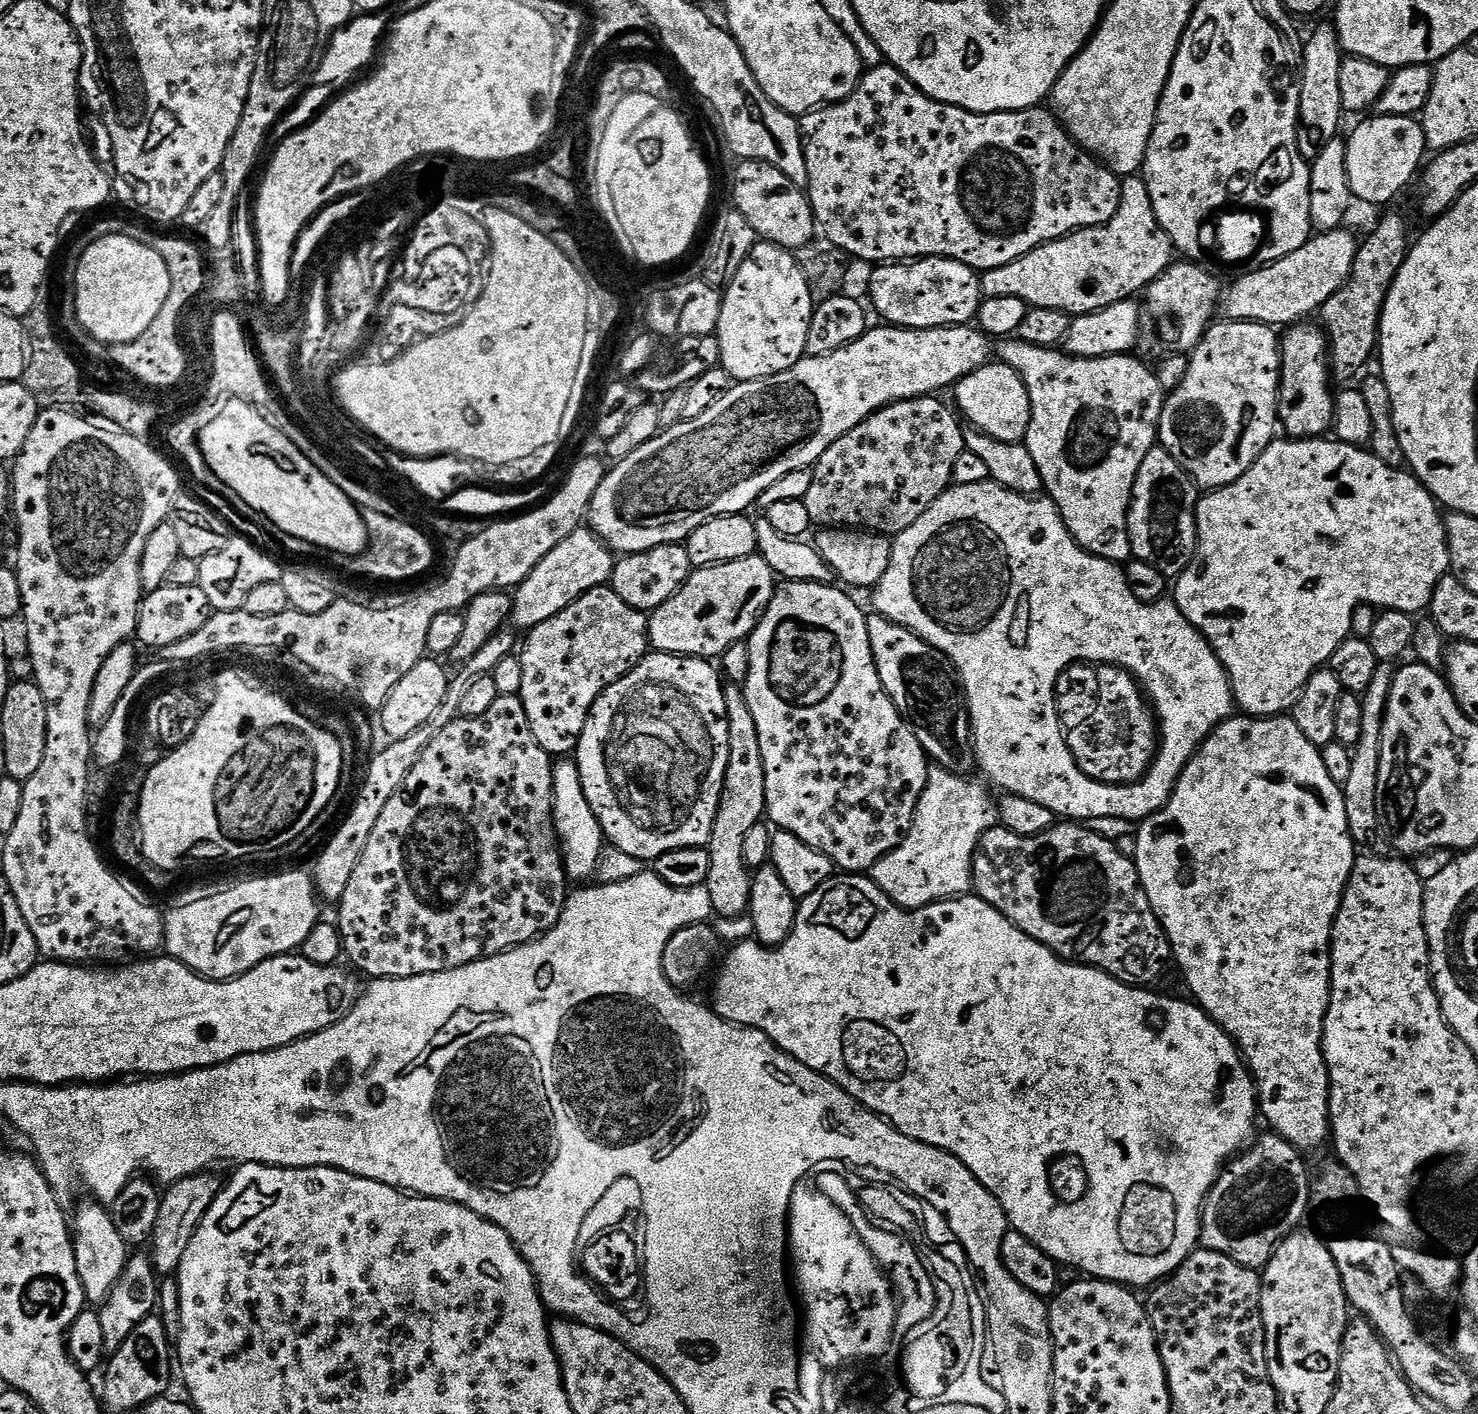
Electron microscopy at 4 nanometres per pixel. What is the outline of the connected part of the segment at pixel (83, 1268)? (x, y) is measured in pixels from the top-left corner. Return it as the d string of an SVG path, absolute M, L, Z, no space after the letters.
M84 1198L76 1208L76 1217L70 1220L72 1233L72 1249L78 1266L78 1278L84 1287L85 1301L103 1302L108 1299L108 1294L114 1282L122 1274L130 1255L130 1245L118 1234L112 1221L111 1211L103 1203L92 1198Z

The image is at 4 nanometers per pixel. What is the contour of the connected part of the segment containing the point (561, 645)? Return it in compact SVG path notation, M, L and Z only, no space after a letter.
M605 586L595 588L593 592L587 592L585 596L579 596L573 604L566 606L566 610L554 614L554 618L550 618L546 622L534 626L525 636L528 637L525 638L524 645L521 646L520 652L518 648L518 659L522 666L522 686L520 687L518 695L522 706L526 710L526 718L530 722L530 730L534 734L534 742L538 742L538 746L542 746L542 750L546 750L549 756L553 758L564 758L569 754L575 753L576 744L580 741L584 724L588 721L588 715L596 699L598 699L610 685L622 679L627 672L631 672L632 669L644 659L646 653L649 651L648 616L643 612L639 612L636 608L626 606L626 602L622 602L622 600L612 592L611 587Z

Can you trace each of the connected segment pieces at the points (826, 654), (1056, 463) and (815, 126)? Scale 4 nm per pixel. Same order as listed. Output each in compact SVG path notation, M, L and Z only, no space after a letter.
M807 580L784 582L773 591L772 600L760 615L755 630L746 641L750 664L742 691L744 691L744 704L748 707L748 716L752 719L752 728L756 731L755 751L760 757L760 765L764 771L764 811L767 819L772 819L779 831L794 834L802 842L806 842L806 846L830 858L841 873L864 874L887 852L894 851L904 839L906 829L916 813L920 792L928 784L930 761L912 729L892 705L892 699L886 694L878 678L876 663L868 642L868 621L865 613L860 613L859 606L847 596L849 595L847 591L832 587L831 583L817 584Z
M1004 338L997 344L1000 345L997 348L995 345L995 355L997 352L1000 355L997 357L1003 363L1009 364L1028 388L1028 397L1032 407L1032 420L1028 423L1028 432L1025 434L1022 443L1028 449L1030 458L1034 460L1034 466L1038 468L1040 482L1047 499L1056 505L1057 510L1060 511L1060 516L1064 520L1066 530L1084 551L1092 553L1093 556L1101 556L1103 560L1110 560L1113 564L1123 565L1132 556L1132 547L1128 541L1128 502L1132 494L1132 484L1136 480L1138 470L1142 466L1142 458L1146 458L1146 454L1158 440L1162 389L1155 371L1151 367L1147 368L1142 361L1135 360L1135 355L1132 354L1103 356L1102 358L1078 358L1077 356L1069 356L1056 348L1030 346L1026 342L1015 338Z
M887 62L879 64L877 68L867 69L861 75L859 84L845 100L799 117L798 127L806 162L806 195L816 227L822 233L823 239L829 240L855 259L857 256L860 260L876 260L872 262L911 262L929 256L943 256L946 260L957 260L983 274L998 266L1006 266L1030 254L1030 250L1051 240L1068 236L1079 228L1093 228L1110 222L1120 205L1121 177L1093 158L1089 152L1085 152L1065 132L1051 111L1037 106L1028 108L1025 112L967 112L966 109L953 104L931 100L925 92L918 91L897 68Z

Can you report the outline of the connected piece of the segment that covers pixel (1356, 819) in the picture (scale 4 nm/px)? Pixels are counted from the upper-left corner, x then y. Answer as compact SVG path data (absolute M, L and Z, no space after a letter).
M1377 663L1374 678L1370 678L1368 689L1362 694L1361 706L1361 736L1352 752L1350 778L1346 778L1342 785L1344 805L1348 830L1353 837L1367 830L1368 824L1376 824L1378 813L1376 810L1376 786L1378 780L1378 766L1380 765L1380 731L1384 725L1384 707L1388 705L1388 695L1392 689L1392 679L1396 677L1396 668L1391 663Z

